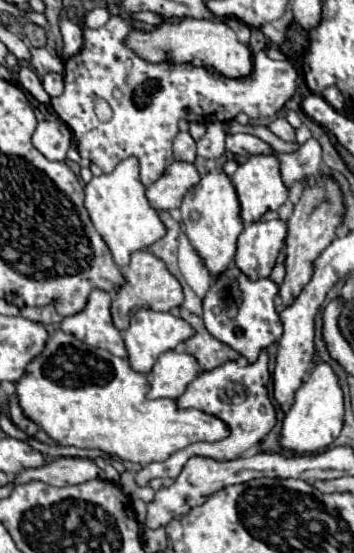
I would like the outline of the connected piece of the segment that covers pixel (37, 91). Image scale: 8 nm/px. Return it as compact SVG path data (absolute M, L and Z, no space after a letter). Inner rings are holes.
M21 67L21 71L19 71L19 83L23 85L23 89L27 89L39 103L49 103L51 101L51 97L45 93L45 89L43 89L43 85L41 85L41 79L31 71L31 69L27 69L27 67Z

